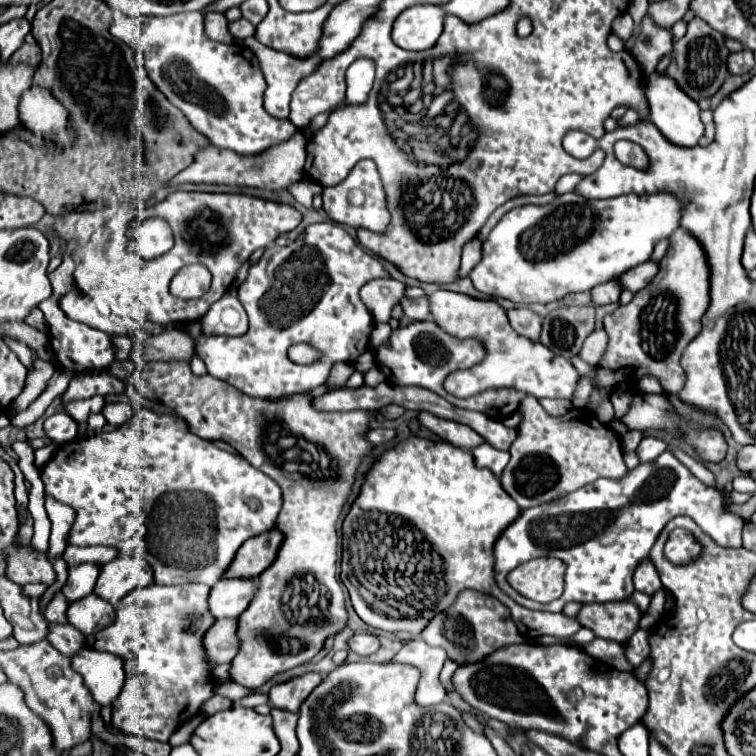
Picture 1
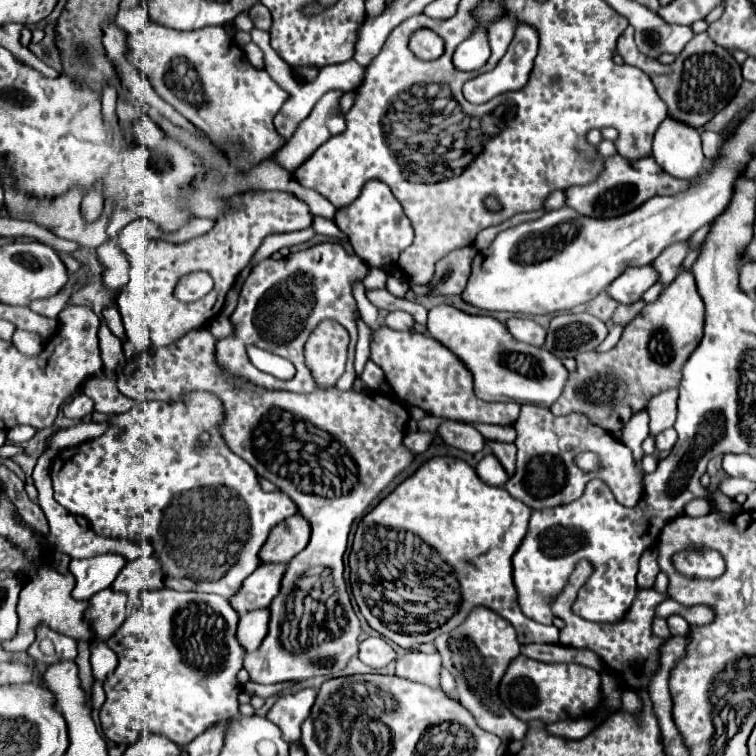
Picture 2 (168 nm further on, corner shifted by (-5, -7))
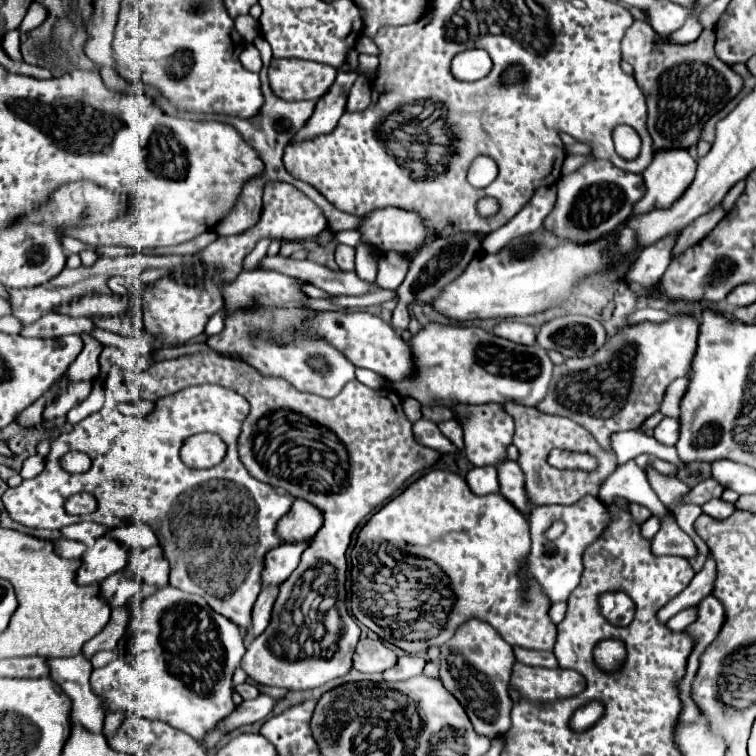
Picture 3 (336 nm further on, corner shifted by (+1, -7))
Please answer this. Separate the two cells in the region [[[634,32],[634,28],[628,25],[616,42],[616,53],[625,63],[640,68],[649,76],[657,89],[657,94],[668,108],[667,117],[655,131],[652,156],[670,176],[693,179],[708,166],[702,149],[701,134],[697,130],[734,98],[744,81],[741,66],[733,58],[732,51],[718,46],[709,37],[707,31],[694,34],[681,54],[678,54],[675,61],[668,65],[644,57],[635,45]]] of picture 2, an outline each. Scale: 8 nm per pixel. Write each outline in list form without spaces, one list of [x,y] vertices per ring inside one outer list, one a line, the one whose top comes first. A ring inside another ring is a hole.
[[[628,25],[616,42],[616,53],[625,63],[640,68],[649,76],[657,89],[657,94],[667,105],[668,115],[676,117],[676,120],[682,120],[695,128],[703,127],[729,104],[744,81],[741,66],[733,58],[732,51],[718,46],[709,37],[707,31],[694,34],[681,54],[678,54],[675,61],[668,65],[644,57],[635,45],[634,32],[634,28]]]
[[[676,117],[663,119],[655,131],[652,156],[664,172],[679,179],[693,179],[707,168],[698,128]]]

